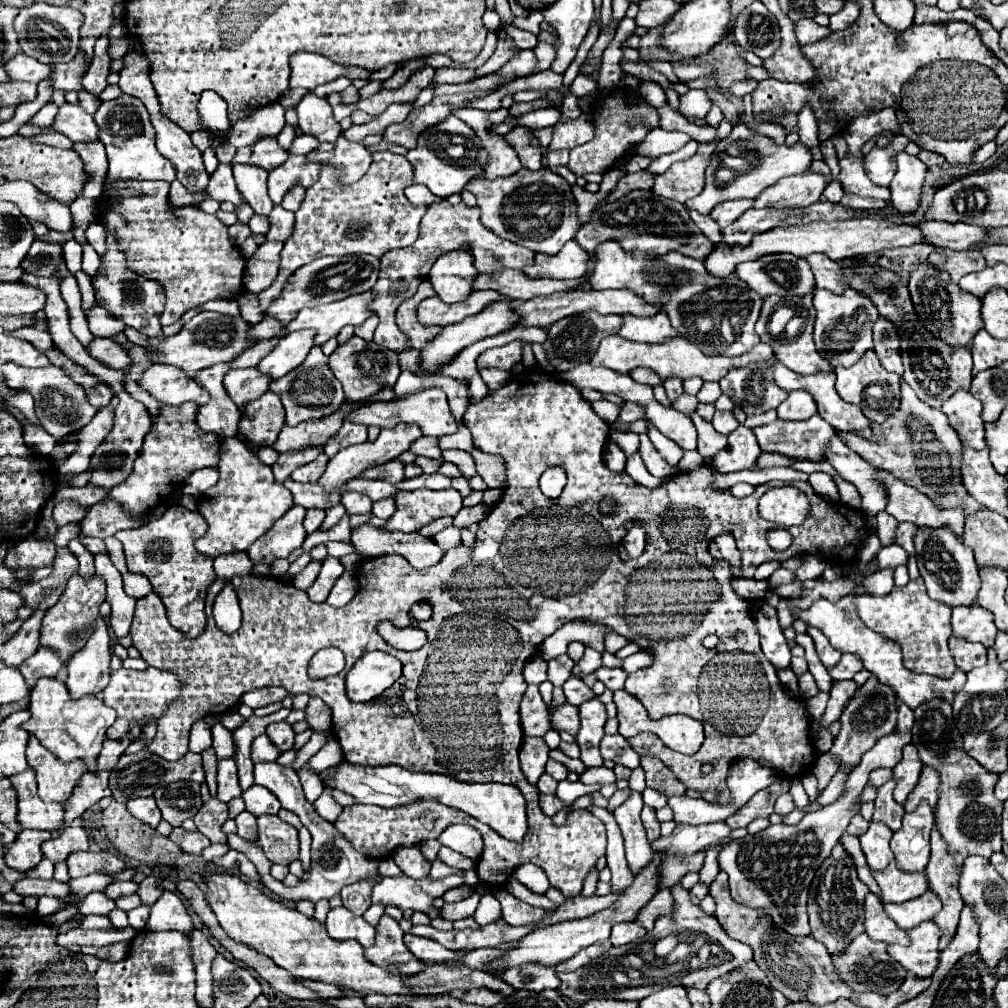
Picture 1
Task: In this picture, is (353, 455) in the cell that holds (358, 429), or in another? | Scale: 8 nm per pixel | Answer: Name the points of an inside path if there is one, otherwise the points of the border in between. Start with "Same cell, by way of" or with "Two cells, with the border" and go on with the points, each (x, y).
Two cells, with the border (329, 459), (333, 458), (340, 450), (346, 449), (348, 446), (362, 444), (362, 442), (365, 442), (366, 440)

